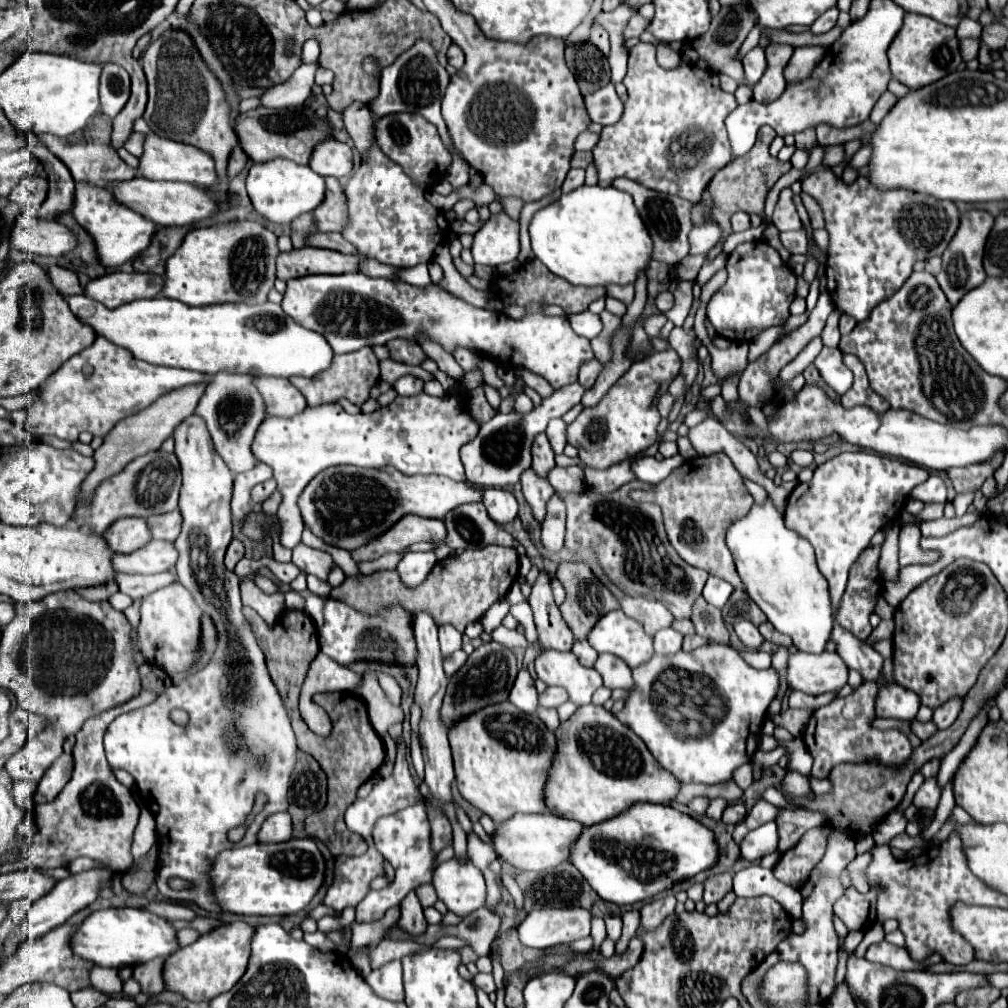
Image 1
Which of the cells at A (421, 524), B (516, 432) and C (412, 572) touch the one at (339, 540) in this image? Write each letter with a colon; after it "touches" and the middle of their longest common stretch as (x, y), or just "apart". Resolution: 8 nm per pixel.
A: touches (393, 526)
B: touches (473, 484)
C: apart

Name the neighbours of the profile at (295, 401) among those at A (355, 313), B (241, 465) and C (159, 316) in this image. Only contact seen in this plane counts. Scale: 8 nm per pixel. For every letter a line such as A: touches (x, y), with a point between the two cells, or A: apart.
A: apart
B: touches (260, 396)
C: touches (271, 376)

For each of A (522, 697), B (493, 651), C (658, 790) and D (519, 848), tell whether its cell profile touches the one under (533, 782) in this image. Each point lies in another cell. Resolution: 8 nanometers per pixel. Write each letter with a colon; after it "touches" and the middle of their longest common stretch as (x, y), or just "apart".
A: touches (519, 708)
B: touches (477, 711)
C: touches (550, 771)
D: touches (523, 813)

